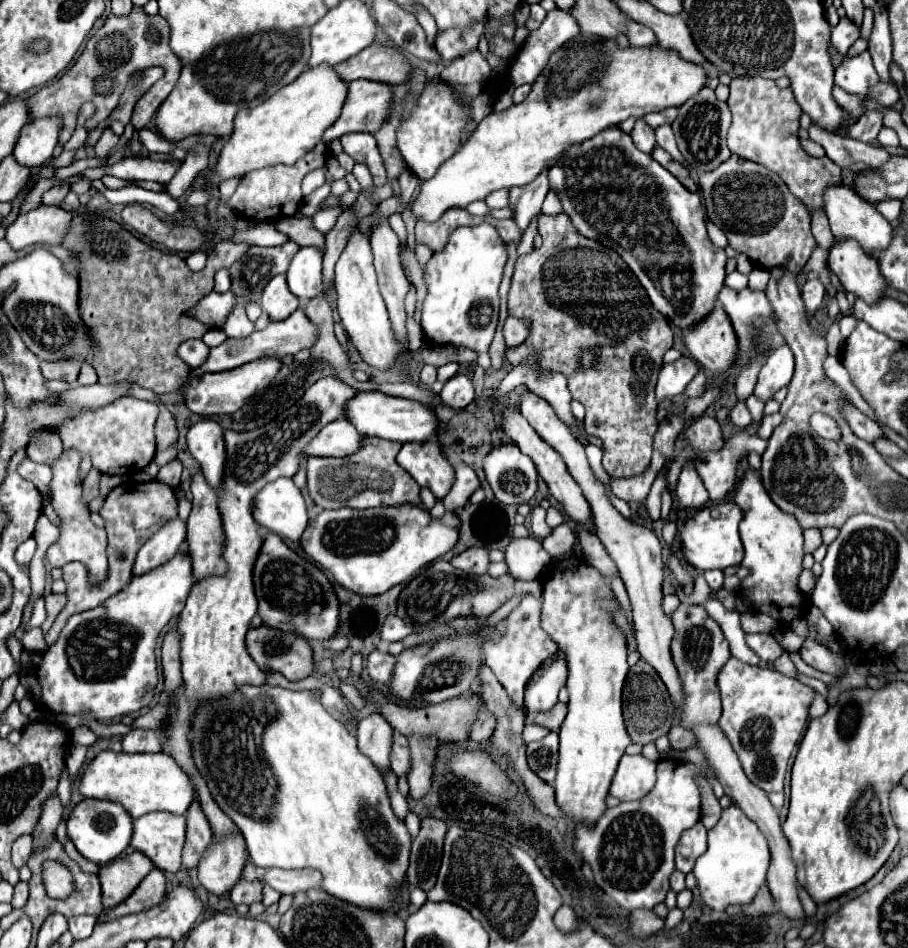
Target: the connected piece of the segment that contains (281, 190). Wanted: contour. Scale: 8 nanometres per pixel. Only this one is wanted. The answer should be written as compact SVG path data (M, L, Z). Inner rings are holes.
M326 143L316 145L316 149L308 151L300 161L296 161L294 165L274 165L274 167L266 167L260 171L250 171L248 175L242 177L238 189L234 191L234 195L226 201L226 205L250 219L256 221L264 221L264 219L278 219L278 217L286 217L286 215L294 215L298 211L298 205L302 201L302 191L300 191L300 183L304 179L304 175L312 169L318 169L326 163L328 157L328 147Z

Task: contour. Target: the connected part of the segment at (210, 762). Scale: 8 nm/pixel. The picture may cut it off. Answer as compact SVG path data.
M240 685L234 693L226 697L214 697L206 701L198 701L192 719L190 719L190 747L192 747L192 759L204 777L214 801L218 807L228 813L228 817L236 823L236 827L242 831L246 839L246 847L250 851L250 861L258 867L278 867L278 869L304 869L312 867L322 873L322 889L326 893L332 893L334 897L340 897L344 901L352 901L354 905L368 907L368 909L392 909L392 895L390 889L398 887L406 875L408 869L408 855L410 855L410 835L400 823L400 831L396 829L396 817L388 801L386 785L378 769L374 769L372 763L356 749L356 737L344 727L342 721L332 717L332 713L322 707L320 701L312 697L312 691L290 691L282 687L268 687L268 685Z

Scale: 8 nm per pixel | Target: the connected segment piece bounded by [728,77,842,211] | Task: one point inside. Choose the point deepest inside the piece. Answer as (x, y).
(764, 129)

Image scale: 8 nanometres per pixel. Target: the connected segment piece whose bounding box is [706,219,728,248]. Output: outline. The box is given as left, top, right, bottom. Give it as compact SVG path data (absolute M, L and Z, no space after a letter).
M709 219L706 220L707 232L712 243L720 248L728 246L728 240L725 233Z

